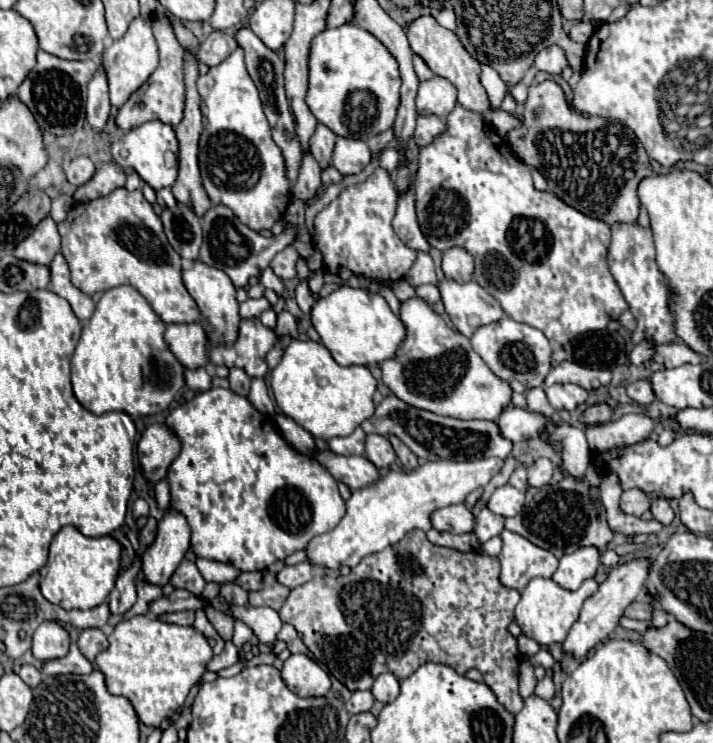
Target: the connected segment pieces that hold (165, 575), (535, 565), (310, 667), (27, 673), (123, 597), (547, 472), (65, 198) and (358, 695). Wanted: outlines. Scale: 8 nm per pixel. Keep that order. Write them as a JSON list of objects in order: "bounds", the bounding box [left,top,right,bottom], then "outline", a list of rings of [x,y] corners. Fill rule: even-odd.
[{"bounds":[142,509,190,587],"outline":[[[170,509],[158,523],[156,541],[142,555],[142,579],[164,587],[184,559],[188,547],[190,527],[186,517]]]},{"bounds":[498,531,558,591],"outline":[[[504,531],[500,537],[504,541],[504,547],[498,559],[502,563],[500,583],[504,587],[522,591],[530,579],[552,577],[558,569],[558,559],[550,551],[536,547],[522,535]]]},{"bounds":[282,655,330,697],"outline":[[[290,655],[282,667],[282,679],[298,697],[324,697],[330,691],[328,673],[308,655]]]},{"bounds":[18,665,40,687],"outline":[[[22,665],[22,669],[20,669],[18,675],[20,675],[22,681],[24,681],[26,685],[30,685],[30,687],[36,687],[36,685],[40,683],[40,671],[34,669],[32,665]]]},{"bounds":[110,559,140,615],"outline":[[[140,559],[128,567],[116,581],[116,587],[110,593],[110,613],[112,615],[124,615],[136,601],[136,587],[134,587],[134,577],[140,573]]]},{"bounds":[528,459,554,487],"outline":[[[536,459],[530,467],[528,467],[528,485],[530,487],[544,487],[550,483],[552,479],[552,471],[554,465],[548,459]]]},{"bounds":[50,195,74,221],"outline":[[[58,195],[54,201],[52,201],[52,211],[50,211],[50,217],[54,221],[64,221],[66,219],[66,213],[68,209],[74,205],[74,199],[70,195]]]},{"bounds":[346,691,374,715],"outline":[[[354,691],[352,697],[346,701],[346,709],[350,715],[358,715],[370,711],[372,703],[374,703],[374,695],[370,691]]]}]

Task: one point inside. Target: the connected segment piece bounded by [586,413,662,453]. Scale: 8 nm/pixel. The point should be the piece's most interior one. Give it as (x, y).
(632, 428)

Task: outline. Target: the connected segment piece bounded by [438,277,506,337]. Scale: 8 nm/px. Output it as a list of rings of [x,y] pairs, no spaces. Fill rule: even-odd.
[[[446,277],[438,283],[438,289],[450,321],[466,337],[472,337],[478,327],[506,317],[498,301],[494,301],[494,297],[490,297],[474,279],[458,283]]]

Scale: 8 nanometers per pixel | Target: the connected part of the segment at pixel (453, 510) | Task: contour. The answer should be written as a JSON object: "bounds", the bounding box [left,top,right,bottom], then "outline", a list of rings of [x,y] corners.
{"bounds":[430,503,474,533],"outline":[[[464,503],[456,505],[446,505],[442,509],[436,509],[430,513],[432,527],[438,531],[448,531],[448,533],[468,533],[474,529],[474,519],[472,513]]]}

